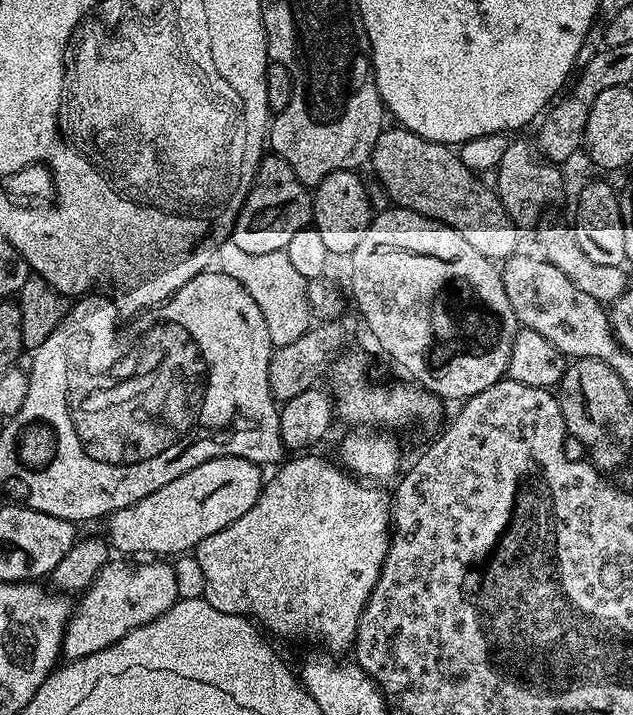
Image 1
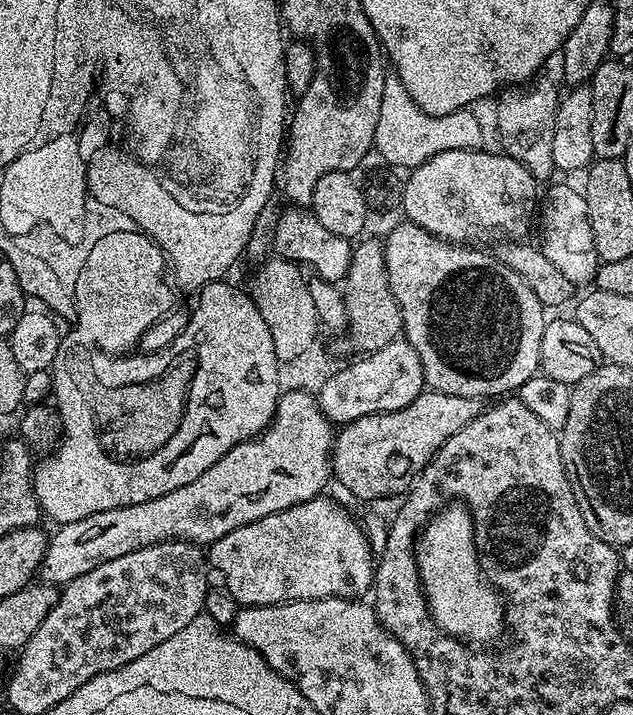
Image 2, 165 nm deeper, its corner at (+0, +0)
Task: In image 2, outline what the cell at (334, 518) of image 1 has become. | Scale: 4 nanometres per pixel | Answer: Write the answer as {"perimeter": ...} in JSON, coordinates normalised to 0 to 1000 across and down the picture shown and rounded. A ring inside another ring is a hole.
{"perimeter":[[[507,691],[477,702],[471,708],[458,708],[439,719],[420,719],[420,724],[408,724],[408,730],[395,730],[389,736],[376,736],[376,741],[363,741],[351,752],[344,752],[327,768],[327,782],[354,804],[354,817],[360,821],[360,828],[374,839],[374,846],[400,850],[401,848],[420,848],[422,845],[450,845],[453,839],[507,839],[509,836],[547,836],[559,839],[575,836],[583,832],[591,804],[591,773],[588,762],[581,758],[581,751],[572,737],[570,729],[561,727],[540,706],[531,699],[523,699],[518,691]]]}

